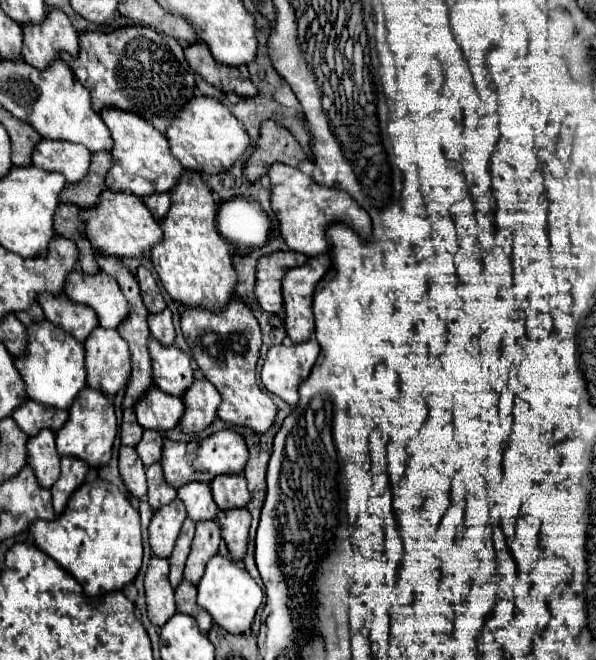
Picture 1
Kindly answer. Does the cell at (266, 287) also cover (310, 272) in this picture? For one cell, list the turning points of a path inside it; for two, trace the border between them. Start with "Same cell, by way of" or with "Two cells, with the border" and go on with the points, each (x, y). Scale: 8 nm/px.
Two cells, with the border (283, 310), (284, 303), (281, 287), (283, 277), (285, 276), (285, 273), (288, 273), (289, 269), (304, 265), (307, 262), (308, 258)

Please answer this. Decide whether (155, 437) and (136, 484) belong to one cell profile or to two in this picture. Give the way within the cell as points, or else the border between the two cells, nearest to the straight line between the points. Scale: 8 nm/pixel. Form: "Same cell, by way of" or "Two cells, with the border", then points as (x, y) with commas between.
Two cells, with the border (135, 447), (137, 453), (139, 454), (139, 457), (141, 458), (141, 461), (143, 461), (146, 467)

